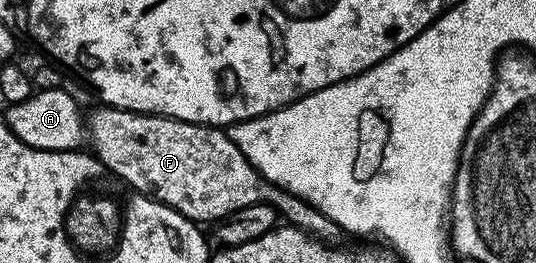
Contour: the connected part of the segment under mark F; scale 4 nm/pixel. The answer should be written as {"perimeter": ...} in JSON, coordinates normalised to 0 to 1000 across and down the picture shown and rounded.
{"perimeter":[[[200,395],[179,407],[160,445],[170,570],[187,624],[207,662],[211,650],[228,692],[241,696],[248,730],[323,787],[368,856],[401,852],[444,795],[459,795],[459,779],[506,772],[539,863],[569,878],[614,932],[632,928],[640,913],[634,905],[644,905],[644,878],[586,795],[586,779],[496,692],[416,487],[340,464],[304,437],[269,437]]]}

